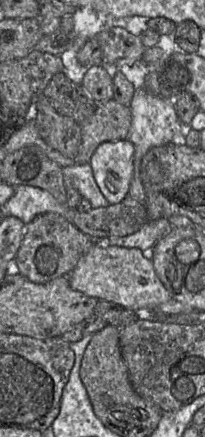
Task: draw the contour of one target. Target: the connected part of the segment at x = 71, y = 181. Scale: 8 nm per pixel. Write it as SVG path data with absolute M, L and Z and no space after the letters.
M89 163L62 167L62 172L65 188L67 189L73 187L78 190L82 197L87 199L91 203L92 208L105 207L110 205L96 183L92 167Z

